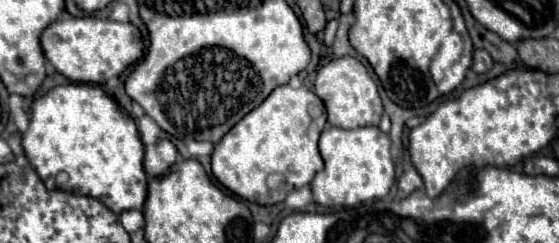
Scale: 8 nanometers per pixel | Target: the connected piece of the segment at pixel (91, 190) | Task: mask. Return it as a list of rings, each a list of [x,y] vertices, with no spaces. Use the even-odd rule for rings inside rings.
[[[58,85],[42,97],[34,99],[30,107],[30,127],[22,133],[22,149],[48,189],[64,189],[78,195],[90,195],[102,201],[114,213],[122,213],[126,209],[140,211],[146,201],[146,173],[142,169],[144,145],[140,141],[136,123],[98,85]],[[58,175],[66,175],[66,181],[58,179]]]

